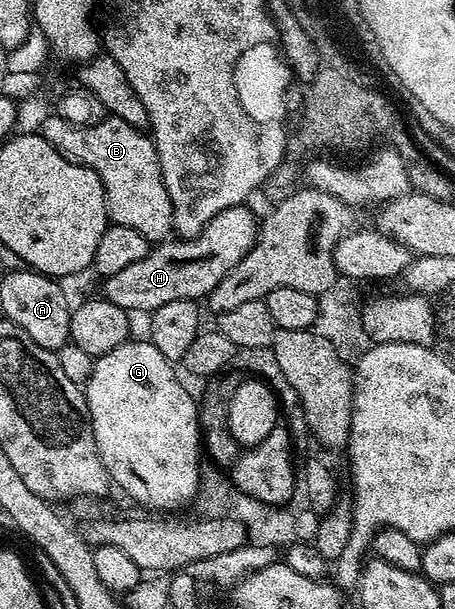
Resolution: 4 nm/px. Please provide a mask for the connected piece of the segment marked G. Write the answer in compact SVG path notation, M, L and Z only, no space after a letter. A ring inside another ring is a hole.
M127 341L123 345L119 345L115 349L111 349L111 353L96 356L93 364L93 371L90 373L88 382L84 384L85 399L89 403L89 420L93 426L95 433L95 441L99 449L99 457L103 461L103 465L107 469L110 480L114 484L117 483L134 499L137 503L142 503L145 507L150 507L153 513L169 513L165 511L173 511L176 507L181 507L184 503L189 503L192 499L196 500L199 495L199 488L203 483L203 467L197 464L197 451L199 455L199 407L189 396L189 391L183 384L177 380L174 364L167 361L167 357L163 357L163 353L159 353L159 349L155 349L155 345L148 341L142 343L133 343Z

